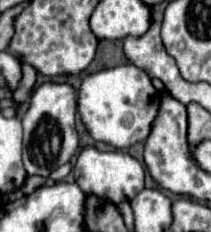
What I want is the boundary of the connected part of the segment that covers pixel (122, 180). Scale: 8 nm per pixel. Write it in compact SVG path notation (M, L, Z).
M85 148L73 166L73 174L75 174L77 186L85 194L97 194L99 198L105 198L113 204L133 200L145 188L143 166L131 154L125 154L125 152L99 152L97 148Z

